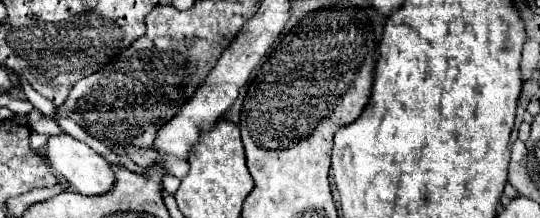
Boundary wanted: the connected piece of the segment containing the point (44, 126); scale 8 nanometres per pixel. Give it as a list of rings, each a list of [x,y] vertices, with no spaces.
[[[43,117],[36,122],[29,123],[33,132],[47,134],[47,135],[60,135],[65,133],[56,123],[56,121]]]

